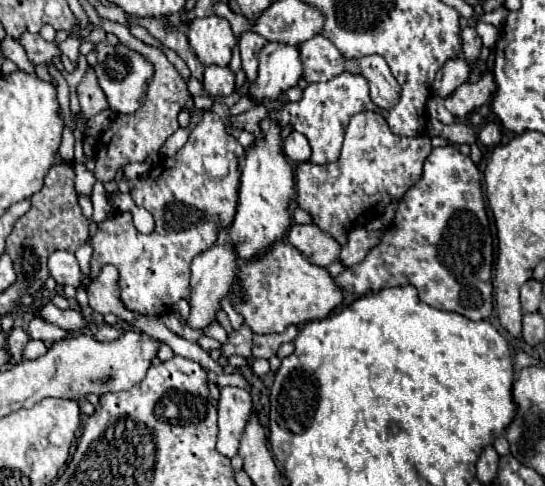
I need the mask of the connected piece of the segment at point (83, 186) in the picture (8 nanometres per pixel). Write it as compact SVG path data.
M74 162L74 168L76 168L76 190L78 190L78 194L80 196L90 196L92 186L96 182L94 172L90 172L84 162L82 164L80 162Z

